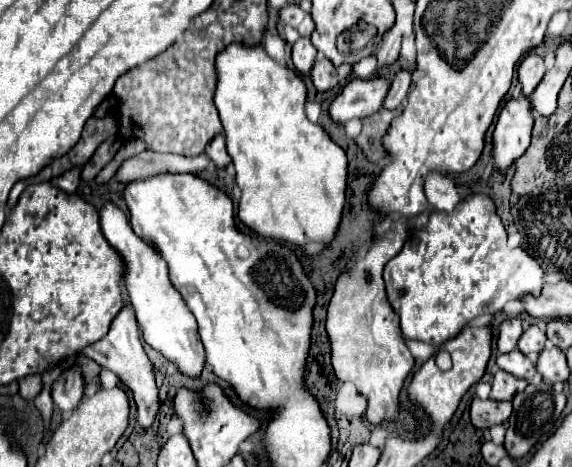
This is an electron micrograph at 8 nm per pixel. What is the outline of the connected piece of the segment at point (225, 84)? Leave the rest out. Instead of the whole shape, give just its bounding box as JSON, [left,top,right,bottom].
[214,43,346,247]

